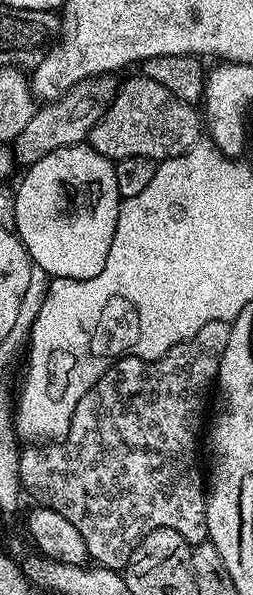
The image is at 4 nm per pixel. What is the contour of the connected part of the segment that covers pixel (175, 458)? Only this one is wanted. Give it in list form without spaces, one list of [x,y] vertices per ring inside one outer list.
[[[216,320],[215,322],[207,322],[207,326],[203,326],[203,330],[199,330],[199,334],[192,336],[187,342],[175,345],[166,356],[161,356],[158,360],[141,360],[137,356],[123,357],[116,363],[110,365],[109,369],[102,374],[102,377],[95,382],[93,388],[87,390],[83,395],[83,398],[79,399],[79,404],[75,406],[74,416],[70,420],[70,428],[67,435],[60,442],[49,442],[44,446],[46,448],[29,448],[18,455],[18,478],[20,480],[20,487],[23,489],[24,495],[34,496],[37,499],[36,503],[43,508],[50,508],[55,510],[59,514],[63,514],[63,518],[67,518],[67,522],[71,522],[71,526],[75,526],[75,530],[79,530],[79,534],[83,536],[83,542],[87,542],[87,550],[89,551],[89,560],[96,562],[102,568],[112,568],[114,570],[123,570],[127,566],[129,556],[133,553],[133,545],[145,535],[146,532],[155,530],[156,528],[170,528],[175,530],[179,534],[183,534],[183,538],[188,542],[190,546],[195,544],[202,544],[207,539],[209,531],[207,530],[207,522],[205,521],[205,497],[207,495],[207,484],[203,479],[203,468],[197,465],[197,439],[202,439],[203,428],[201,432],[201,419],[205,416],[205,403],[209,400],[209,391],[214,391],[215,381],[217,378],[217,371],[221,365],[221,359],[223,358],[223,350],[227,350],[227,342],[229,341],[229,329],[231,327],[228,320]]]

